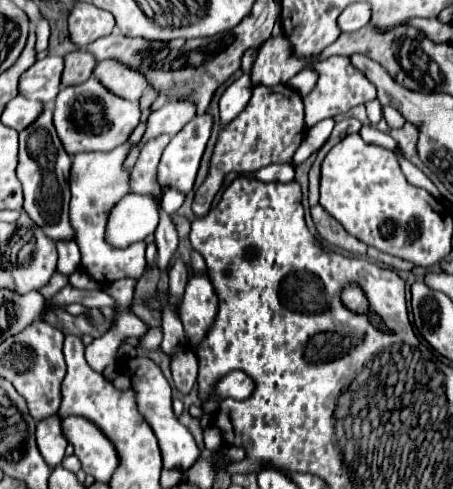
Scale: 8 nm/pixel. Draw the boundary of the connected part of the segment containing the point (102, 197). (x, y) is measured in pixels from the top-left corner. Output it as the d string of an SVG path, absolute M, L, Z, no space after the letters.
M119 145L107 153L79 153L73 157L71 167L71 203L69 203L69 223L75 231L75 243L81 251L81 269L89 273L97 283L109 285L117 279L139 279L145 271L145 243L133 243L127 249L117 249L105 243L107 215L111 207L127 193L129 173L123 171L123 161L131 145Z

